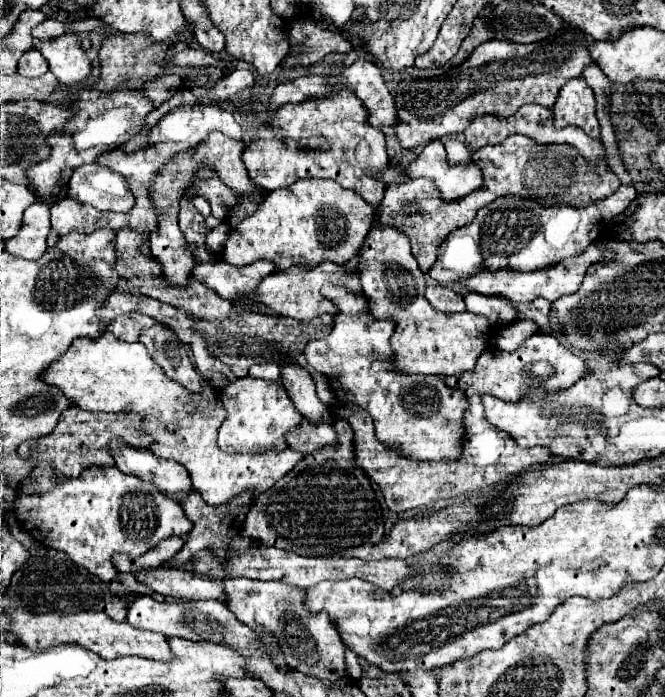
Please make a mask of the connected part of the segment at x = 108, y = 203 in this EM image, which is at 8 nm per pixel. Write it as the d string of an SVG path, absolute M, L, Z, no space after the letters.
M98 162L74 170L68 182L68 196L76 202L108 212L128 212L136 204L126 178Z

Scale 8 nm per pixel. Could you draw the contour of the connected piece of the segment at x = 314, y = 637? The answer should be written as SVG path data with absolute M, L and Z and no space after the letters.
M228 578L222 580L228 594L226 606L236 614L236 618L252 628L252 624L262 624L264 630L272 632L282 646L286 662L292 670L306 676L346 680L344 672L344 642L336 630L336 624L328 618L328 612L312 614L304 608L304 590L288 586L284 582L262 582L252 578Z

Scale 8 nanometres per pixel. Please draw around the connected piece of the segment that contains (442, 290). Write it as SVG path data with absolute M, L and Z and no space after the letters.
M428 284L426 294L428 302L440 310L440 312L464 312L464 298L456 294L452 288L440 286L440 284Z

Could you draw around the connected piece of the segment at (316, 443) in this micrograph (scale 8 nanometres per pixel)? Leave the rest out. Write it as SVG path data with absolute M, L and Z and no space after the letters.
M302 420L302 424L292 434L288 434L286 442L292 450L300 450L302 454L312 454L312 452L326 448L326 446L336 446L336 448L340 446L338 434L330 424L320 422L316 426L306 420Z

